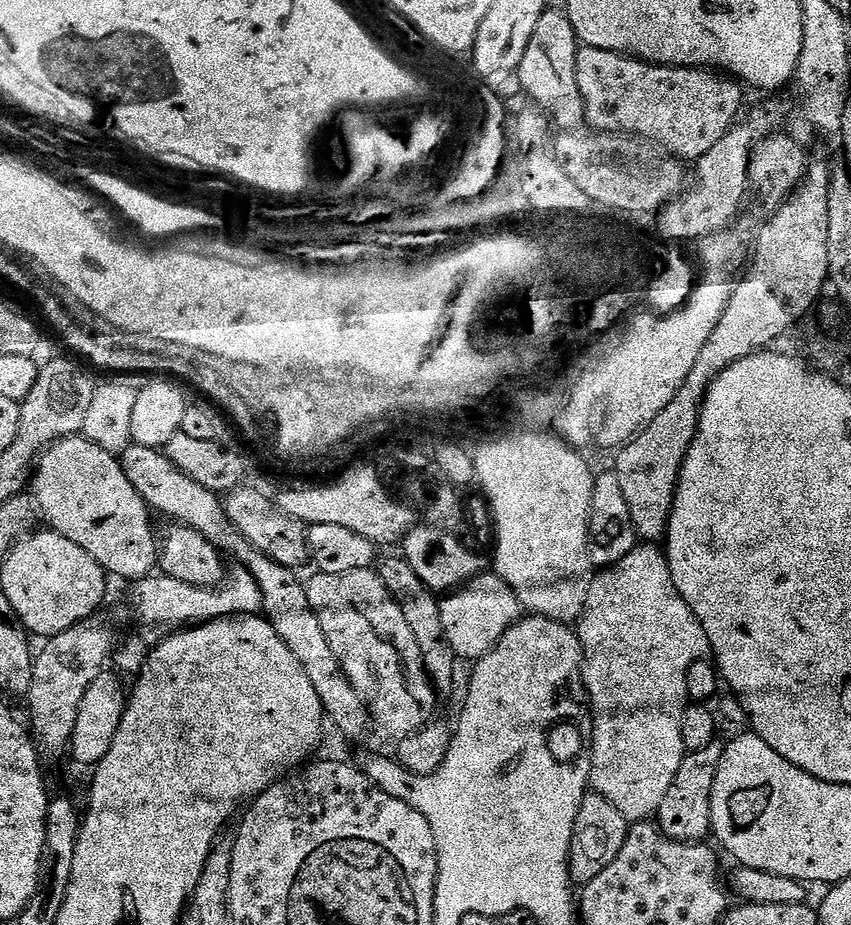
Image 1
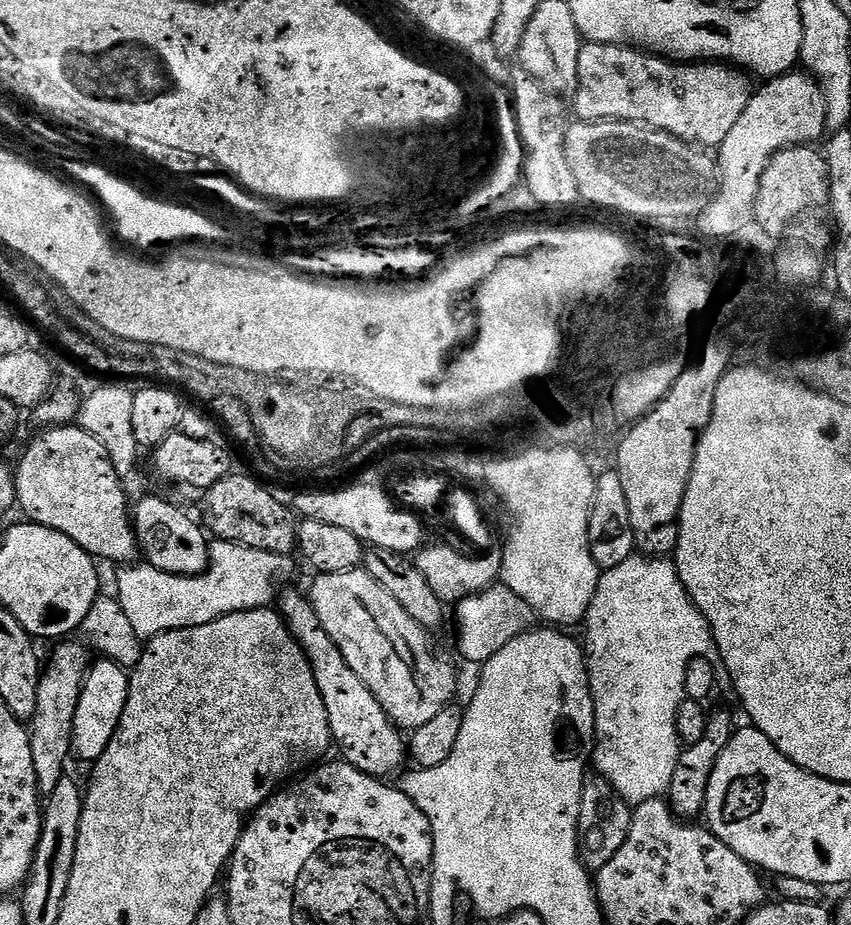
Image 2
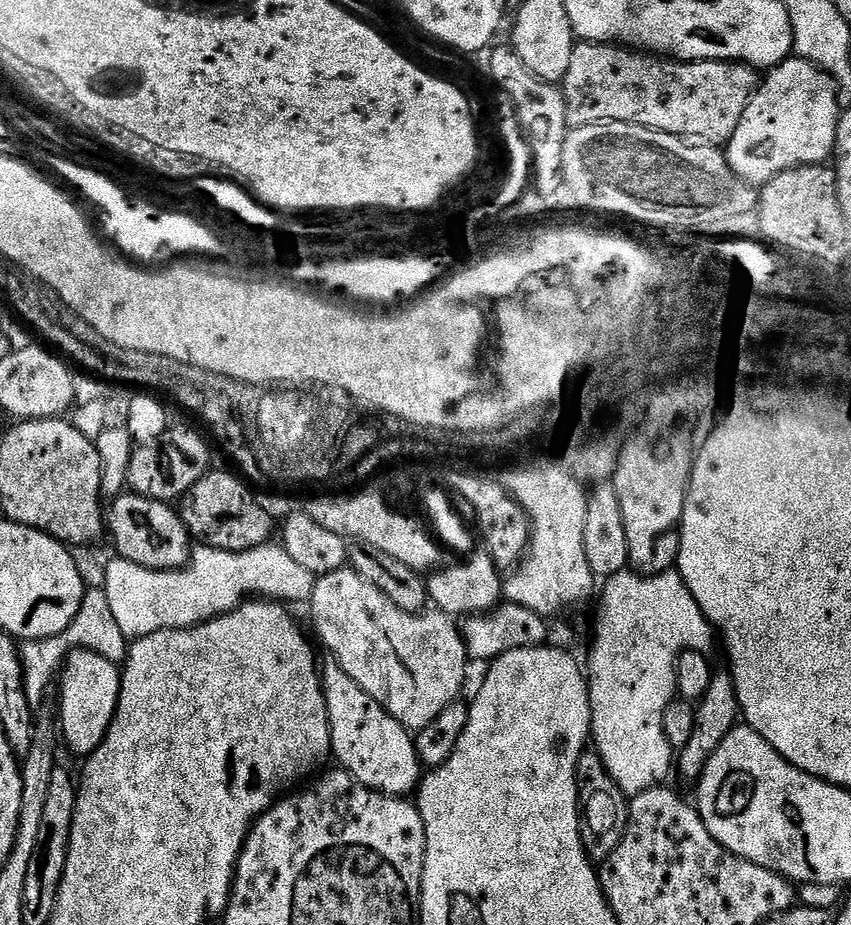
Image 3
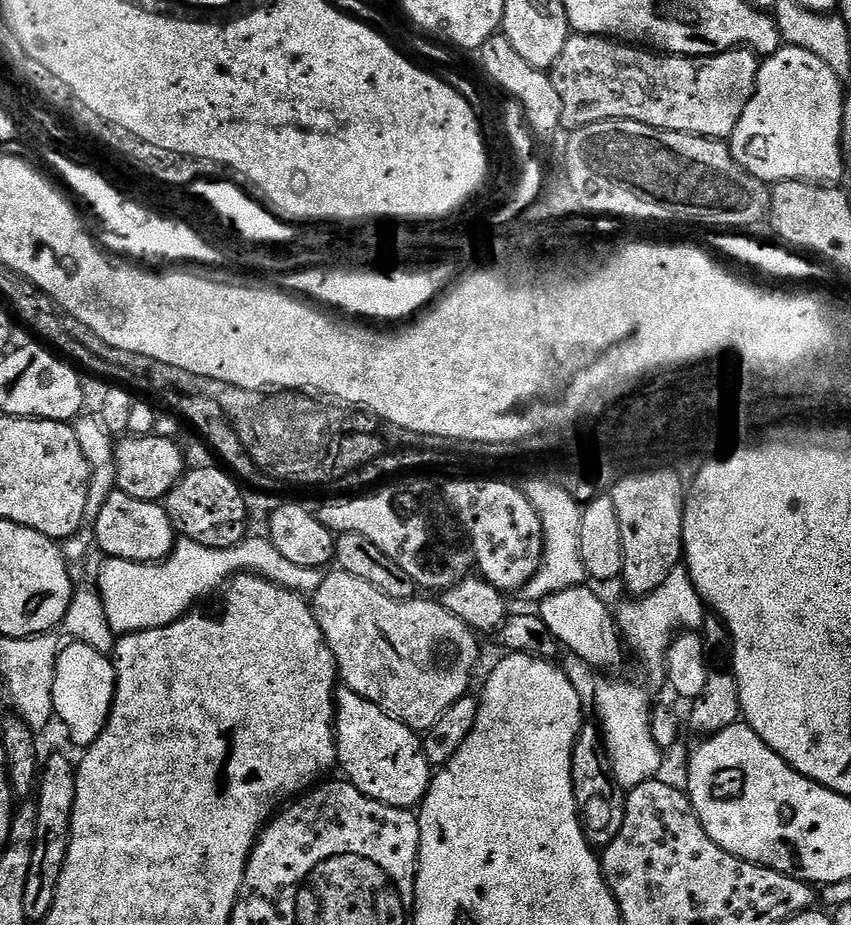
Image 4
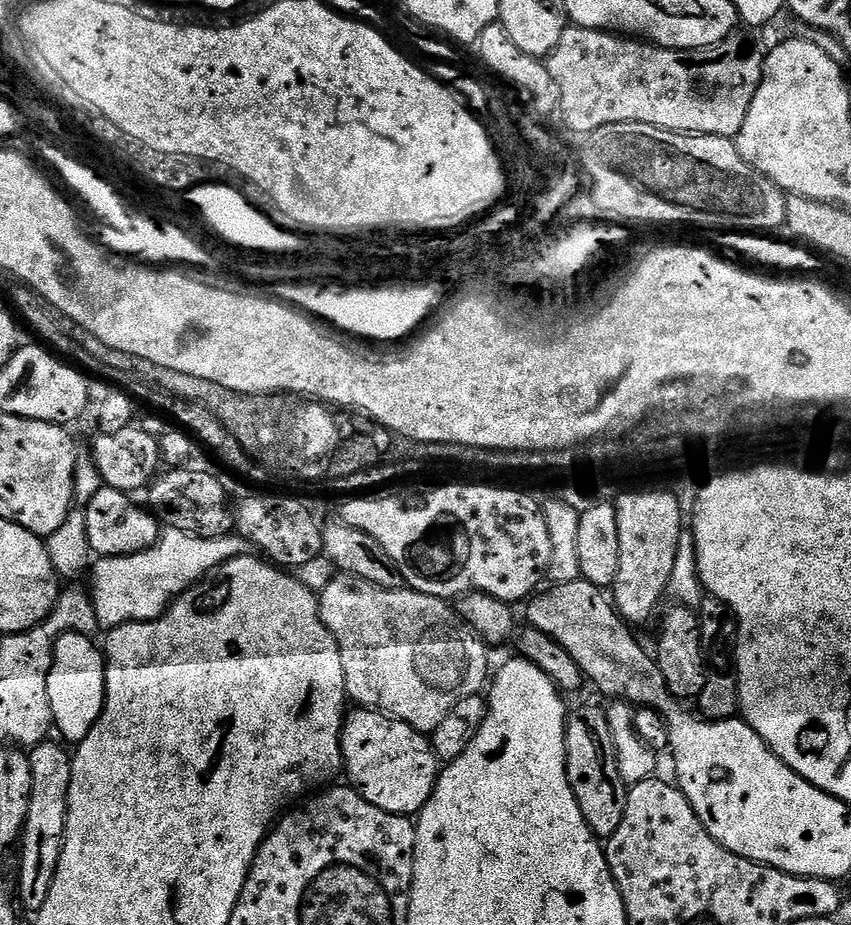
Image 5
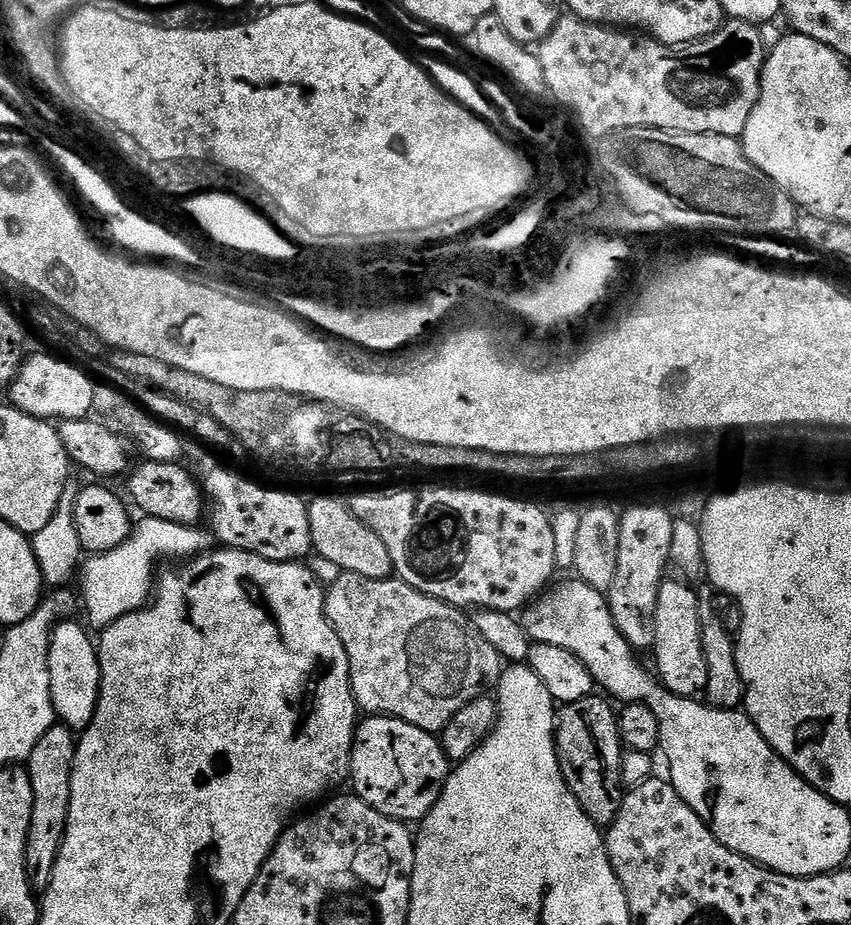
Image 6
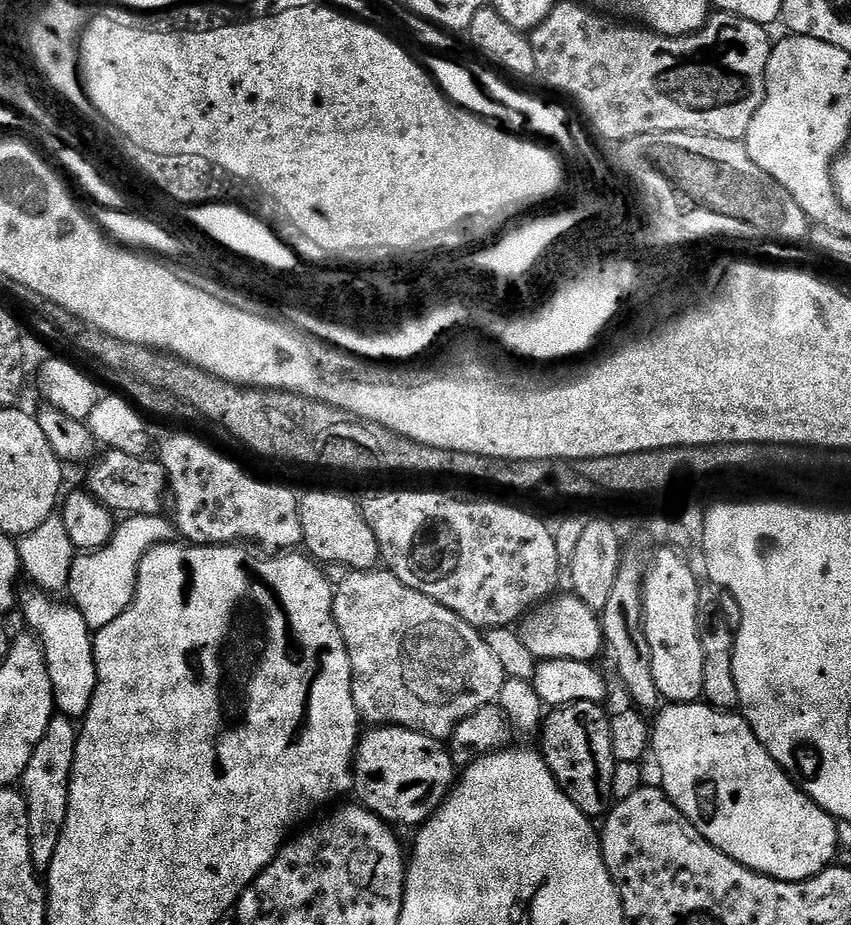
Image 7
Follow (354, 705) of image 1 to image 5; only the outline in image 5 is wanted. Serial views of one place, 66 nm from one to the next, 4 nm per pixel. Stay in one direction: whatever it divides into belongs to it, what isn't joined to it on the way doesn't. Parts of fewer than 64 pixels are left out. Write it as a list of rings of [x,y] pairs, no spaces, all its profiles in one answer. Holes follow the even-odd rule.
[[[356,706],[345,715],[340,745],[344,755],[343,771],[346,776],[348,772],[351,787],[363,800],[378,806],[378,810],[409,818],[424,809],[442,767],[425,733],[415,732],[412,725],[393,720],[383,712]]]

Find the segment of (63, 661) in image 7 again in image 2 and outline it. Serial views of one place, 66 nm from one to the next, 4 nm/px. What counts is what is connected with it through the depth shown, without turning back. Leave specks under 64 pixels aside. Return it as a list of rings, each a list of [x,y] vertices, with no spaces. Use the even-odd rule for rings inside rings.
[[[107,658],[93,663],[87,670],[81,694],[77,700],[77,712],[73,716],[72,746],[74,756],[87,762],[95,762],[110,746],[110,738],[114,738],[114,730],[118,730],[118,722],[122,718],[122,710],[128,697],[129,673],[120,665]]]

